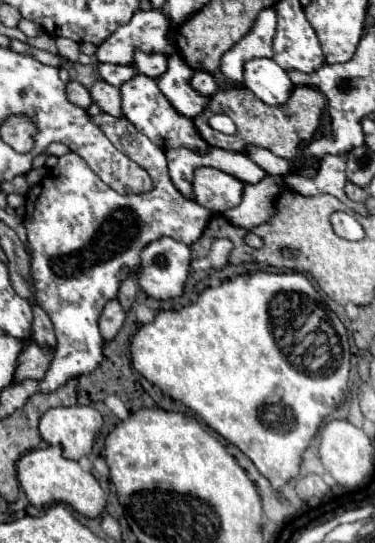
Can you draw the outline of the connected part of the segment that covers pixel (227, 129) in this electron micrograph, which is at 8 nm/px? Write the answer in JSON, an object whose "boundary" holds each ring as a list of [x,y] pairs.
{"boundary":[[[225,114],[213,115],[213,117],[209,119],[209,124],[214,129],[225,134],[234,135],[236,133],[235,124],[231,118]]]}

